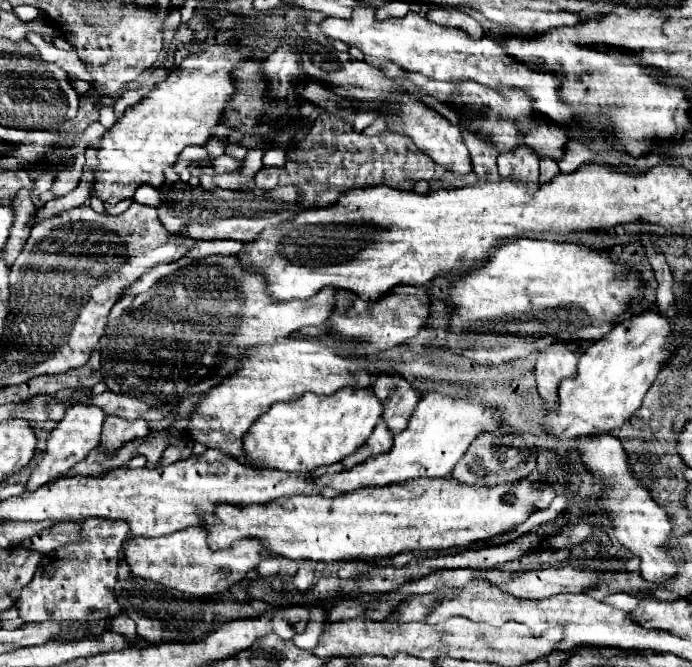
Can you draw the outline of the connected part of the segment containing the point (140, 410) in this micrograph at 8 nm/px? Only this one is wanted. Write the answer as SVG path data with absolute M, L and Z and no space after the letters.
M102 392L96 394L92 398L84 396L84 394L76 394L76 400L84 400L84 404L96 404L100 408L104 408L106 414L116 414L116 416L124 416L128 420L134 418L144 418L144 420L164 420L164 414L158 406L148 406L146 402L128 396L128 394L116 394L116 392Z

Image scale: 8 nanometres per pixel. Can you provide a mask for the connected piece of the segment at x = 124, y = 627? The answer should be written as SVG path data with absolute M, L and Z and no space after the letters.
M118 614L118 616L110 618L110 620L108 620L108 628L114 630L114 632L124 634L124 636L128 636L128 638L136 638L136 624L134 624L134 620L132 620L130 616L126 616L126 614Z

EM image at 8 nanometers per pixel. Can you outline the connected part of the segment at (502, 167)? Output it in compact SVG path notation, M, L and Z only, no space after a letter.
M516 146L498 156L498 172L500 176L520 176L528 184L538 184L538 156L528 146Z

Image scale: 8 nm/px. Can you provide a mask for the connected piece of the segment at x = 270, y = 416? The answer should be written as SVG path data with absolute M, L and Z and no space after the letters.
M342 388L332 396L320 396L314 392L306 392L290 402L276 402L270 410L260 416L260 420L248 430L244 436L244 458L246 464L252 468L270 468L270 470L284 470L296 474L310 474L320 466L334 464L344 460L346 456L354 454L364 440L372 434L372 428L378 424L382 414L382 404L372 396L372 390L354 390Z

